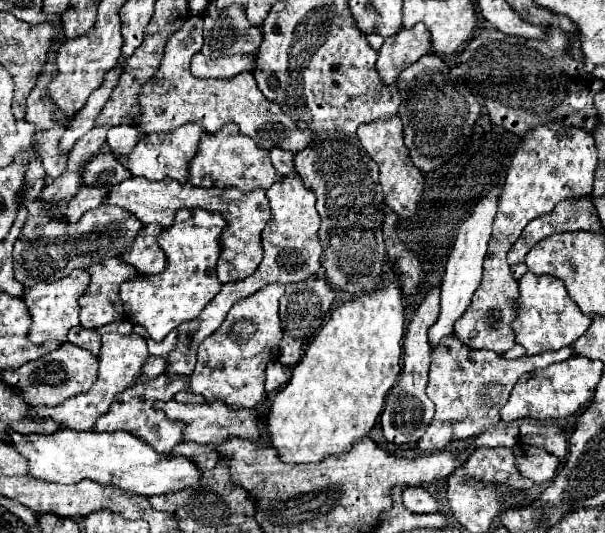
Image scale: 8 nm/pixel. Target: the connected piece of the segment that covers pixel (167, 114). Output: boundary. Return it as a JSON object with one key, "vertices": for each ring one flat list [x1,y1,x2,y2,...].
{"vertices":[[189,17,185,25,173,33,165,45,165,55,153,79,141,87,139,93,139,127,145,133,151,131,169,131,185,123,201,123,207,133,215,133,225,123,237,123,241,133,251,137,259,147,273,149,281,147,285,151,301,151,309,145,313,133,299,131,295,123,281,111,277,103,271,103,263,97,253,81,253,73,245,71,233,79,197,79,189,71,191,57,203,45,203,17]]}

